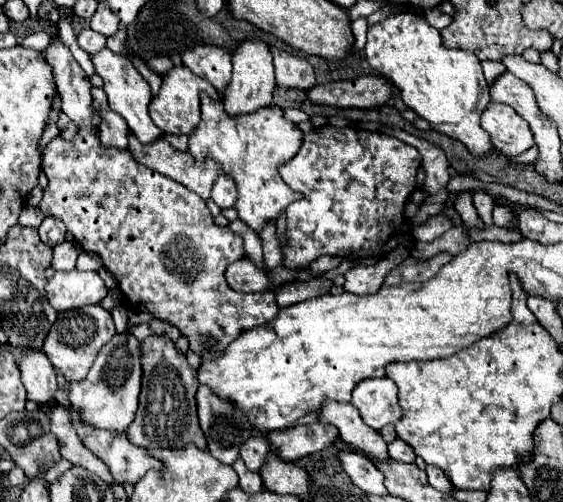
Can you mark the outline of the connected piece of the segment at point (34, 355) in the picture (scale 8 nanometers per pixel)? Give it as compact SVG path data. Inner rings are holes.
M29 349L21 357L19 371L29 401L35 401L37 405L49 405L55 401L55 393L59 389L55 369L43 351Z

